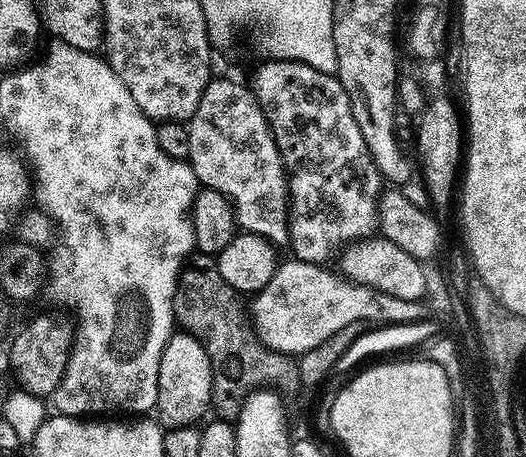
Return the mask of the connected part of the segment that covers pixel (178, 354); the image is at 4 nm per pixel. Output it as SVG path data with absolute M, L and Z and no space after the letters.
M172 333L171 339L161 352L161 368L157 376L155 410L158 421L167 428L195 426L202 423L203 413L211 406L212 388L213 372L205 348L192 334Z

